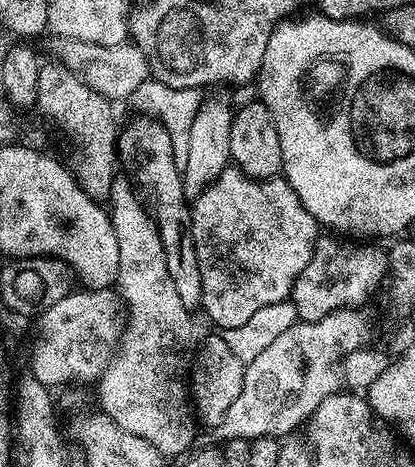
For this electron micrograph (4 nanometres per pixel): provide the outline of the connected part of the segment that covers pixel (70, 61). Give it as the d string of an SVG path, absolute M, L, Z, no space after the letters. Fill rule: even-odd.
M62 35L50 38L49 51L54 60L62 63L71 73L75 73L95 93L110 101L126 100L139 85L143 85L150 78L147 57L138 49L137 44L126 41L119 45L95 45L91 41L75 41L71 37Z

